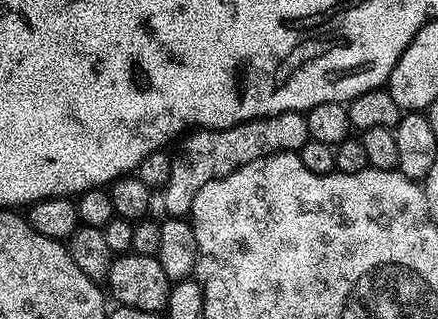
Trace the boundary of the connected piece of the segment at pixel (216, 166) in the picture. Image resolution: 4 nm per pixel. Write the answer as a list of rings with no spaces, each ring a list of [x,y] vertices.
[[[280,113],[274,117],[244,121],[241,125],[226,129],[198,129],[190,132],[176,146],[177,153],[172,154],[171,179],[167,179],[163,190],[169,217],[184,218],[193,208],[195,195],[199,195],[207,183],[223,175],[231,175],[231,171],[260,157],[272,153],[297,153],[309,141],[305,113]]]

